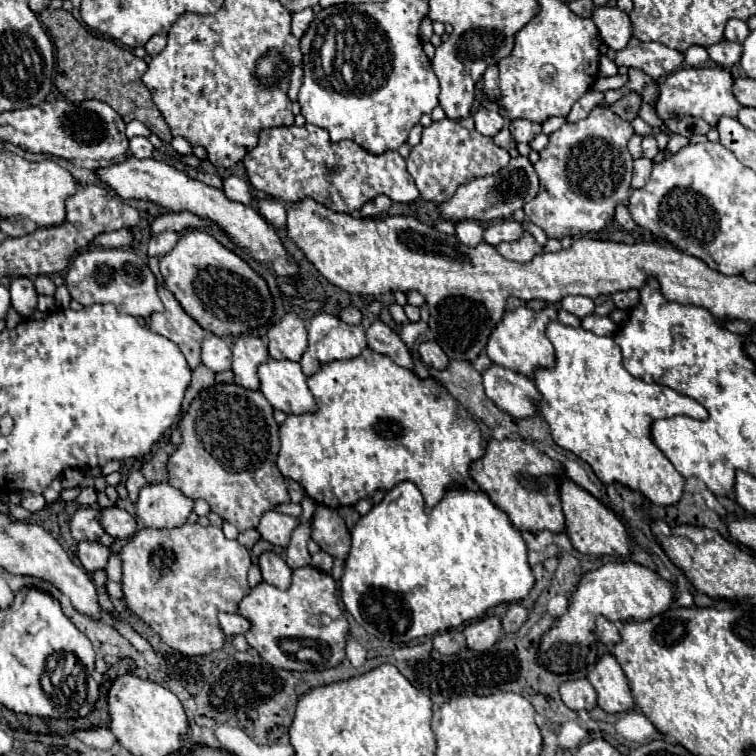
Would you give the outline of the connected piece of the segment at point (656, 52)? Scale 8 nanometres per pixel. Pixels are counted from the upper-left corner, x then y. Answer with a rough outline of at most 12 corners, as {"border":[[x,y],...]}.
{"border":[[630,38],[616,66],[634,66],[654,80],[678,70],[684,56],[660,42]]}

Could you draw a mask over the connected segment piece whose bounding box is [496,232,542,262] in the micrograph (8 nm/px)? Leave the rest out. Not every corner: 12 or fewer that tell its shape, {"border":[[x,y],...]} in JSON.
{"border":[[528,232],[496,250],[508,260],[530,262],[542,246]]}

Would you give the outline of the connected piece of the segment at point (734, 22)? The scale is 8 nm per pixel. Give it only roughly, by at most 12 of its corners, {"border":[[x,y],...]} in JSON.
{"border":[[738,18],[728,20],[724,36],[732,42],[744,42],[748,26]]}

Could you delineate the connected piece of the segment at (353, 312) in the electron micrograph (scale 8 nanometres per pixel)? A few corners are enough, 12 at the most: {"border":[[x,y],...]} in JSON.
{"border":[[348,306],[338,312],[346,324],[360,324],[362,314],[358,308]]}

